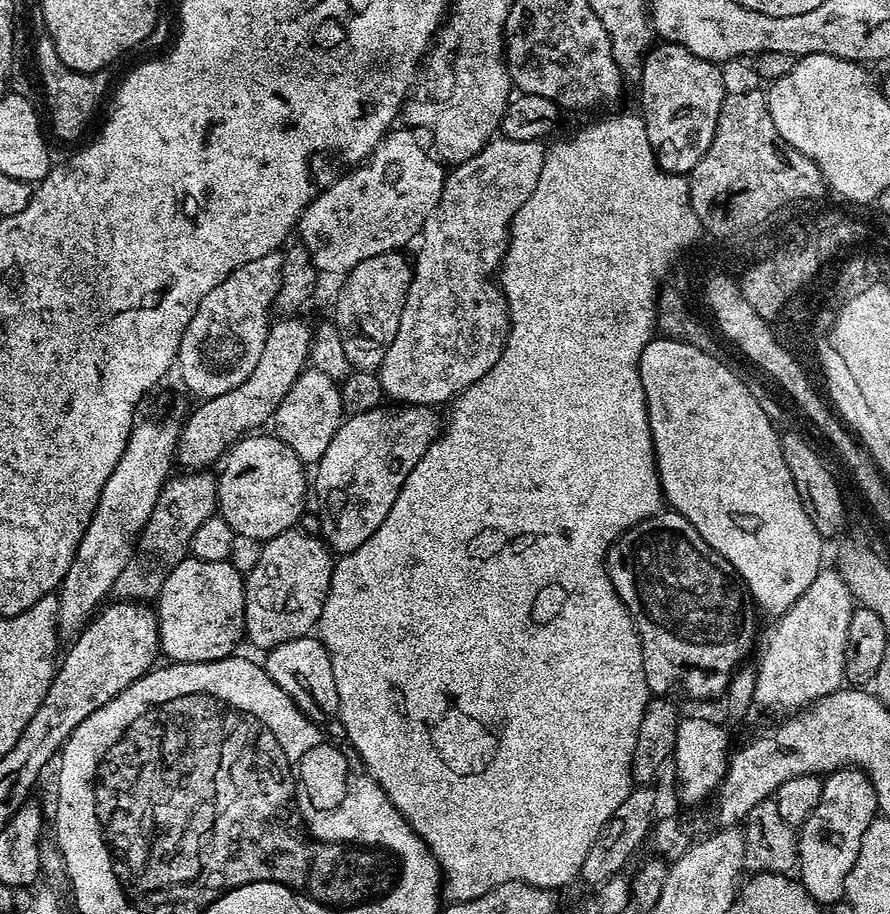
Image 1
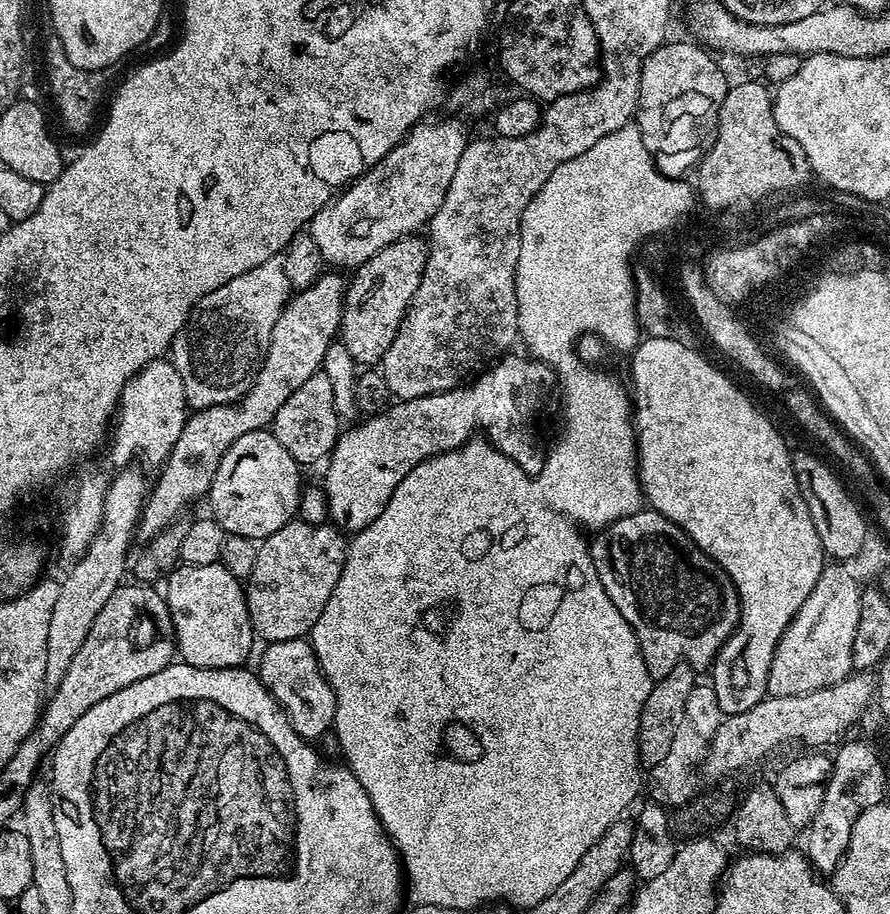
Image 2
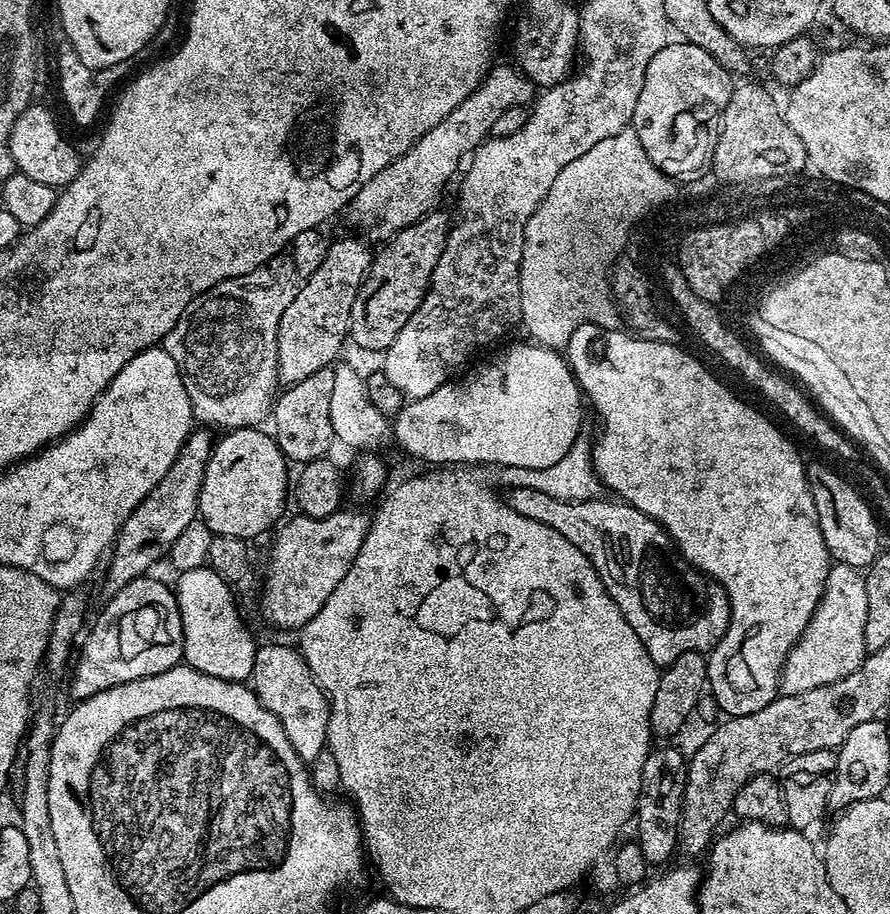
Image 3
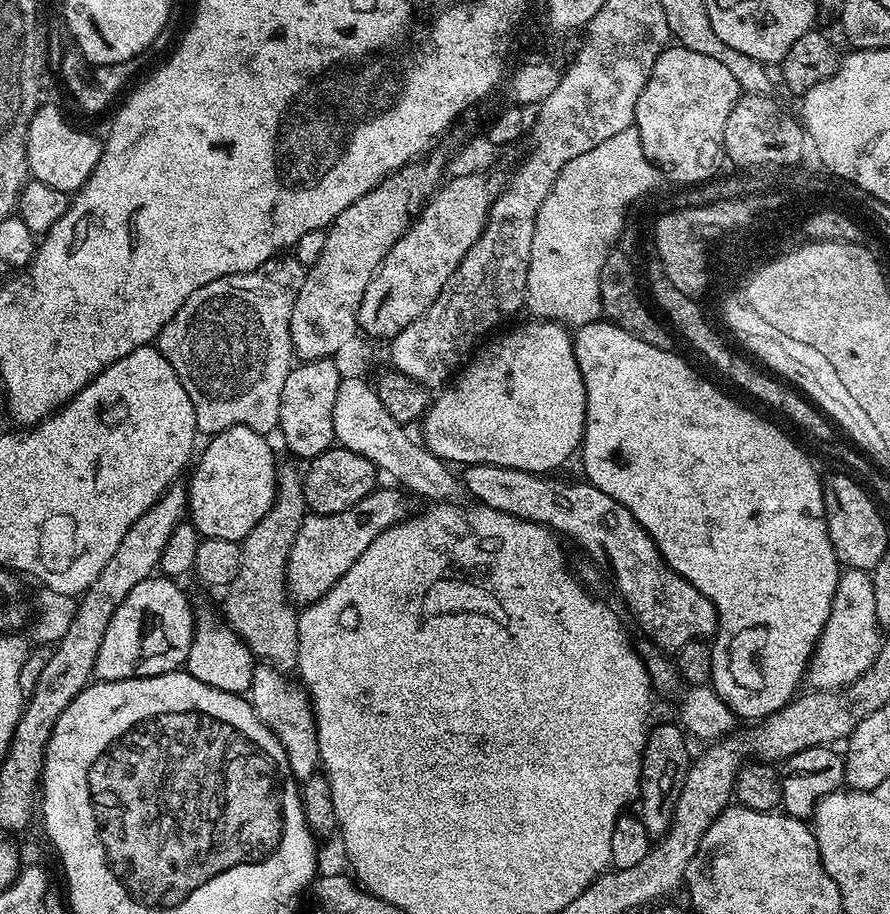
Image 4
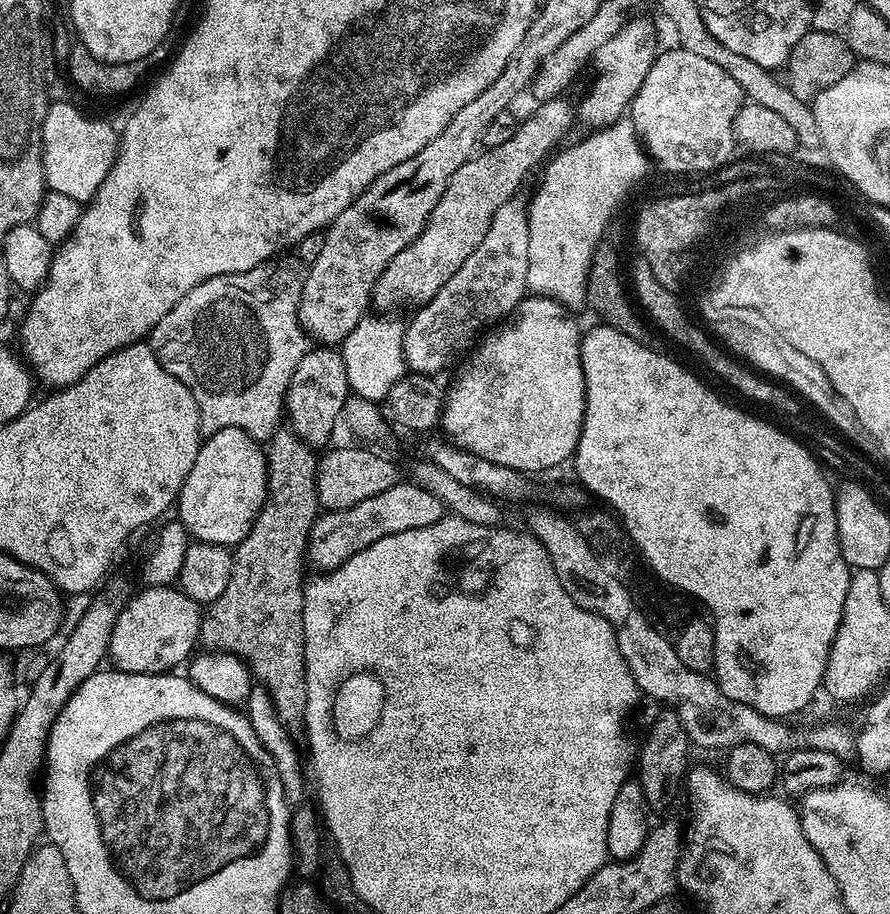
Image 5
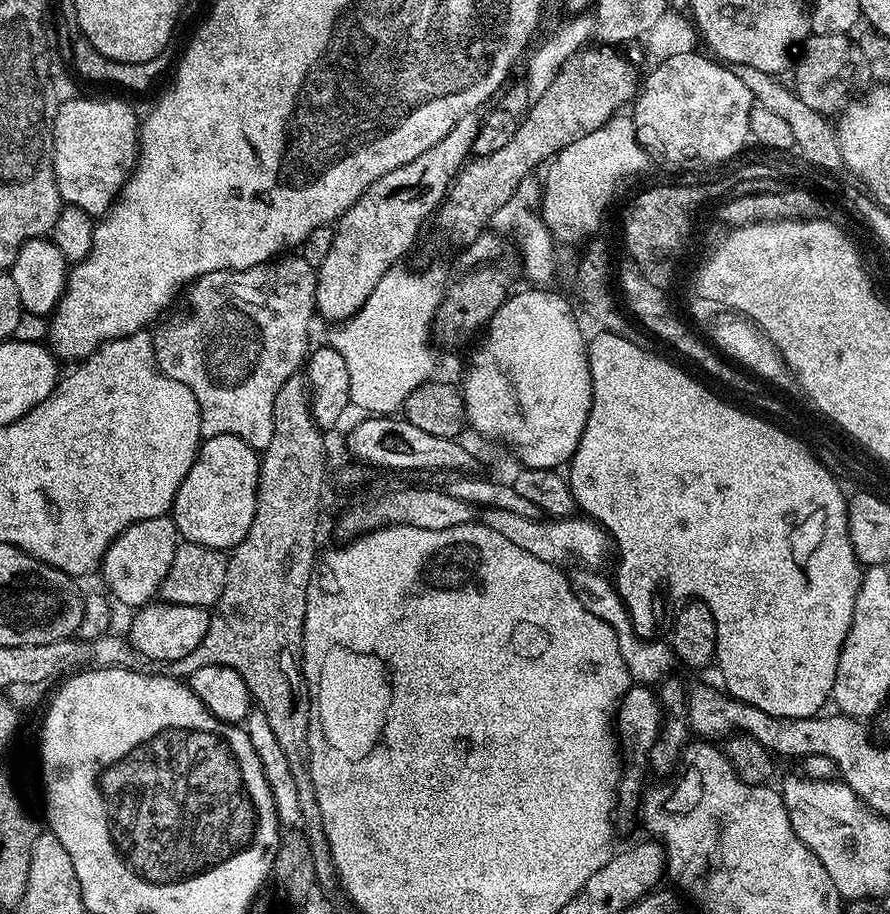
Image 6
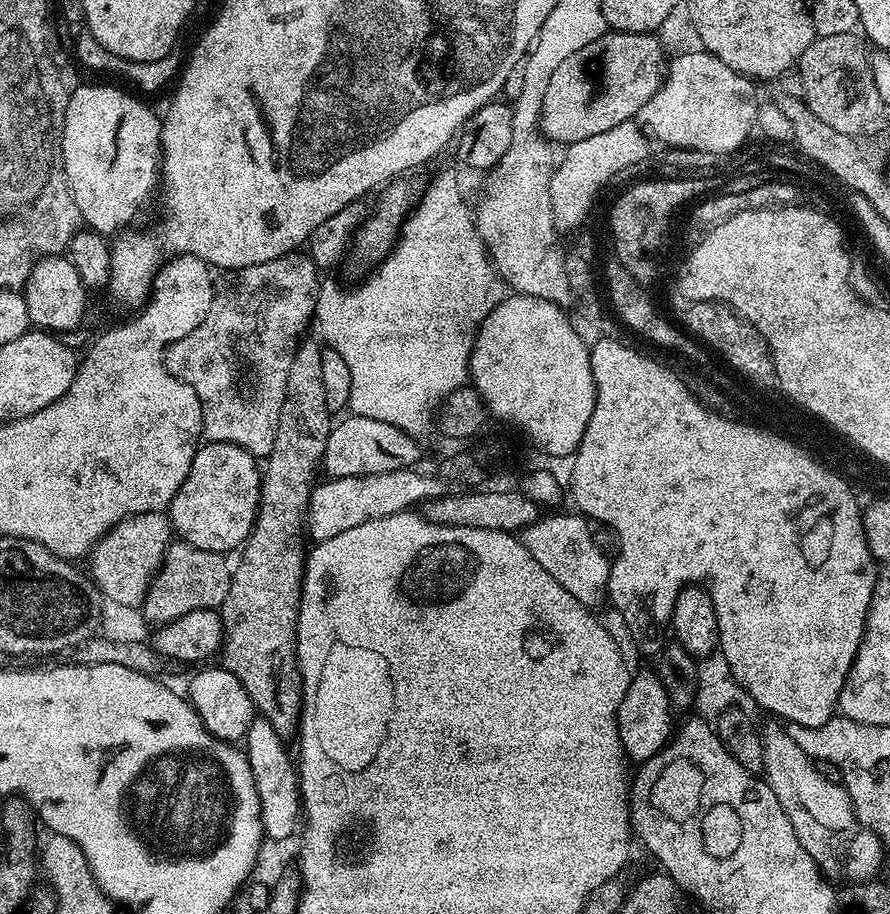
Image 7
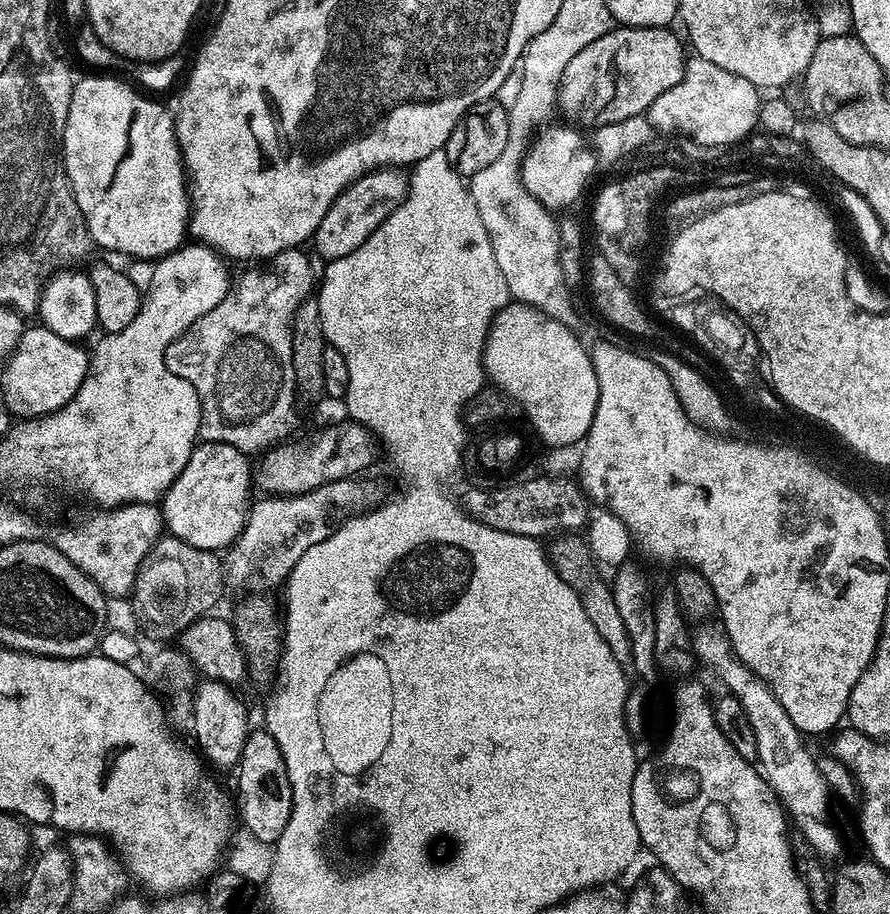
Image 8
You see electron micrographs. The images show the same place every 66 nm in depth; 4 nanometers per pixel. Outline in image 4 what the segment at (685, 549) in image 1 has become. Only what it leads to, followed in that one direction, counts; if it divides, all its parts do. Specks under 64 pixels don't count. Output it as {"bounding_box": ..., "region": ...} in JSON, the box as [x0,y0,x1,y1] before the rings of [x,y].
{"bounding_box":[462,464,716,650],"region":[[[470,464],[463,469],[462,484],[480,504],[493,508],[493,513],[513,516],[519,520],[528,520],[532,524],[543,524],[545,528],[561,537],[569,536],[580,548],[588,551],[588,556],[596,564],[605,564],[610,575],[616,579],[616,588],[624,599],[630,615],[636,619],[636,624],[645,632],[647,639],[661,650],[675,650],[686,642],[708,638],[716,631],[716,607],[706,598],[706,594],[699,592],[686,578],[682,578],[675,570],[668,567],[662,554],[656,548],[656,543],[646,534],[646,530],[610,494],[598,490],[594,485],[567,484],[564,480],[552,480],[551,475],[523,472],[513,468],[503,468],[493,464]]]}

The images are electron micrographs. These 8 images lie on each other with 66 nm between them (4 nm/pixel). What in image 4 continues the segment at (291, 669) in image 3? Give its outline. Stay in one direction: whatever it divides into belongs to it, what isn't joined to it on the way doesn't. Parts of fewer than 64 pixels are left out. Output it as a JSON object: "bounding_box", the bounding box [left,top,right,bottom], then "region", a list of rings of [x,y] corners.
{"bounding_box":[246,663,321,782],"region":[[[257,663],[252,685],[249,686],[246,696],[252,701],[252,708],[256,711],[258,719],[275,734],[278,742],[282,742],[292,775],[302,782],[313,776],[321,767],[316,711],[312,708],[312,698],[308,695],[307,688],[303,683],[295,679],[292,681],[288,676],[291,675],[273,668],[271,664]]]}

